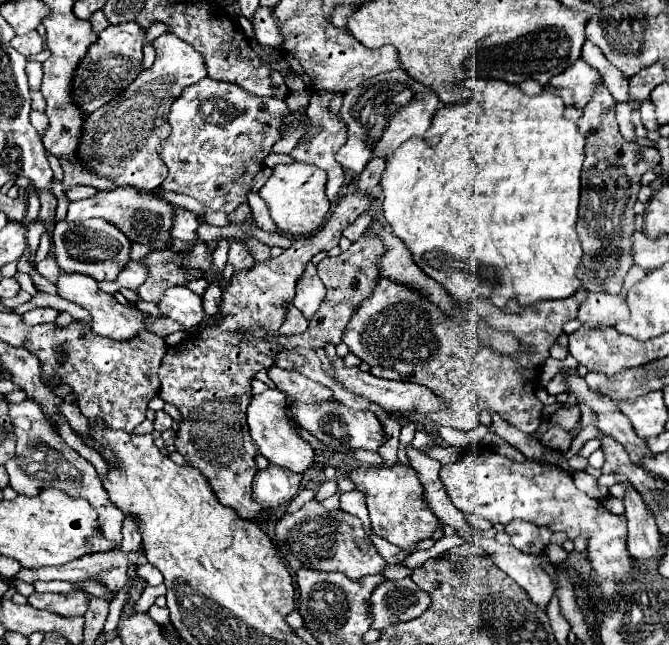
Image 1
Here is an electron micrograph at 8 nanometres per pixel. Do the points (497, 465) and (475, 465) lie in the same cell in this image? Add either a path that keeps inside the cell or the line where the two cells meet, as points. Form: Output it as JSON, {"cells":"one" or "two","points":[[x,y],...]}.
{"cells":"one","points":[[486,468]]}

